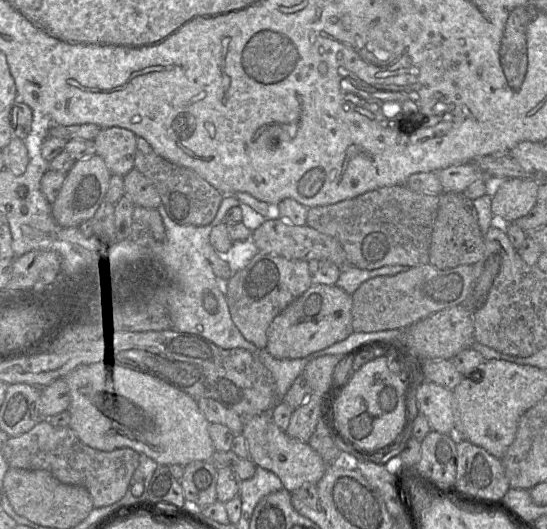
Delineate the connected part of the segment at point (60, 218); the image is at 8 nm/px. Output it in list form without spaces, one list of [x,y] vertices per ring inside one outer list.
[[[97,154],[76,161],[66,174],[57,198],[51,204],[51,214],[56,223],[68,228],[77,227],[83,221],[91,220],[105,199],[111,175],[104,160]]]

